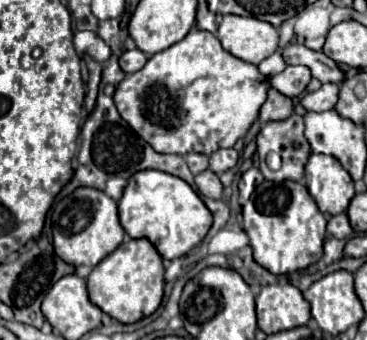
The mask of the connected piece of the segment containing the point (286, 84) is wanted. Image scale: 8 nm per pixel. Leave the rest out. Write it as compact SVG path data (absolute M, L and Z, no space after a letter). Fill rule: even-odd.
M296 65L296 67L286 67L282 73L270 77L270 87L276 89L278 93L282 93L288 99L294 99L298 95L302 95L310 83L310 69L304 65Z

